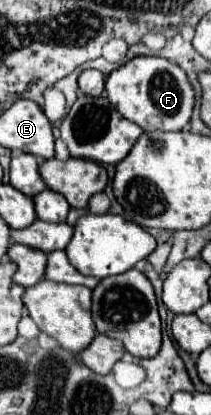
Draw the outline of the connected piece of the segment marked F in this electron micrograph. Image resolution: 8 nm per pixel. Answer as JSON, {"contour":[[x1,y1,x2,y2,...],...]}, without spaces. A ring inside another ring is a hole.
{"contour":[[134,57,106,77,106,95,116,111,144,131,180,131,190,121,194,91,186,73,160,57]]}

